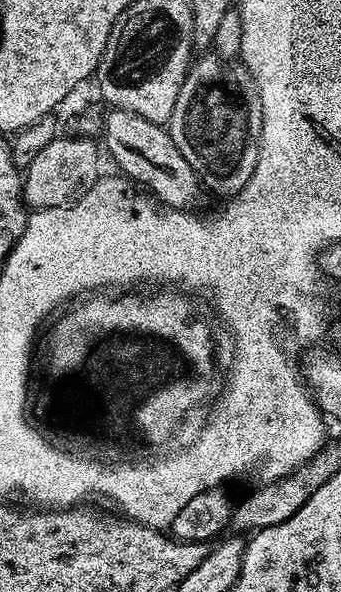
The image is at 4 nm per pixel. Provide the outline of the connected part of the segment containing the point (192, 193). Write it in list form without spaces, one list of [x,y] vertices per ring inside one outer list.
[[[108,110],[101,123],[101,138],[111,154],[111,159],[120,167],[122,174],[140,188],[146,189],[162,206],[178,211],[191,211],[205,196],[205,188],[199,182],[199,175],[181,157],[181,149],[173,145],[170,130],[162,123],[145,121],[135,113]]]

